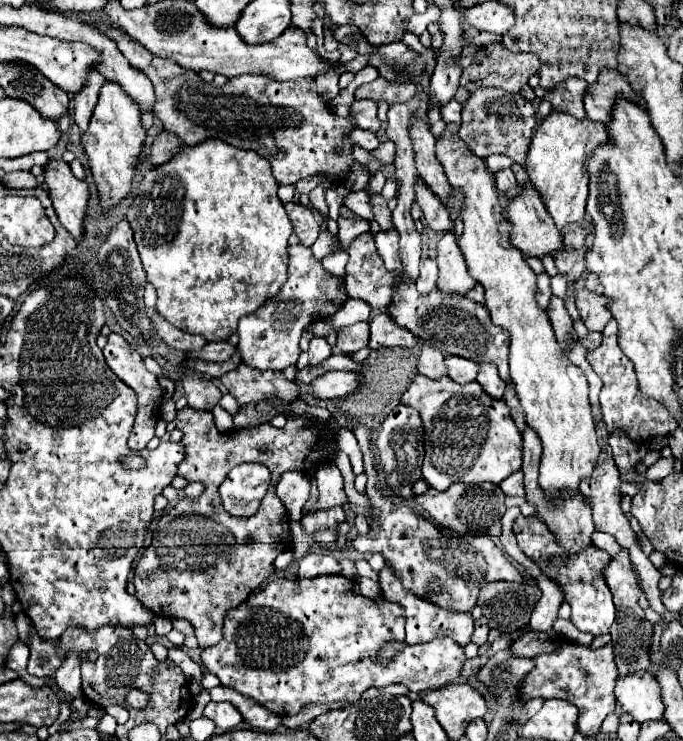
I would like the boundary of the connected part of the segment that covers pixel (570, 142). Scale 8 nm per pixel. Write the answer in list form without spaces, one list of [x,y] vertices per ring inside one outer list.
[[[551,111],[537,127],[527,155],[527,173],[531,183],[541,193],[543,203],[559,229],[569,225],[571,221],[581,221],[585,217],[585,203],[589,195],[587,159],[607,139],[609,135],[603,123],[591,119],[577,119],[565,111]]]

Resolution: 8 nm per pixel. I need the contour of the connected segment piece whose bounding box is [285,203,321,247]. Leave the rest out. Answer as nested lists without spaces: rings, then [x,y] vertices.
[[[287,203],[285,205],[287,209],[287,215],[293,223],[293,229],[295,229],[295,235],[301,239],[303,245],[311,247],[319,235],[319,223],[315,221],[315,215],[311,209],[299,205],[299,203]]]

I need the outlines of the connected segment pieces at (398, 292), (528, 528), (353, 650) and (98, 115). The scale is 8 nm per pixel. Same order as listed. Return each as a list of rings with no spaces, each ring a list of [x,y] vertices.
[[[395,229],[389,233],[375,233],[373,235],[379,255],[385,261],[387,271],[395,271],[399,275],[399,283],[393,291],[391,303],[387,305],[389,317],[403,329],[411,331],[419,341],[431,345],[445,355],[457,355],[475,363],[495,363],[499,367],[499,377],[509,385],[509,369],[507,369],[507,351],[509,339],[505,339],[505,331],[495,327],[489,319],[489,311],[483,305],[471,301],[469,297],[457,299],[457,295],[441,295],[441,291],[431,291],[427,295],[419,295],[413,287],[413,279],[405,273],[403,263],[399,259],[399,243]]]
[[[519,515],[515,519],[513,533],[517,537],[521,551],[539,565],[541,573],[547,575],[551,581],[561,585],[561,589],[565,593],[563,601],[567,601],[571,605],[571,623],[579,631],[591,633],[595,637],[607,633],[615,621],[615,605],[613,605],[611,591],[609,591],[605,577],[603,577],[603,571],[611,561],[609,553],[599,549],[599,547],[593,547],[593,545],[587,547],[585,551],[579,551],[579,553],[567,553],[555,541],[555,535],[549,531],[549,527],[543,521],[539,521],[535,515],[533,517]]]
[[[321,575],[315,579],[285,579],[277,577],[261,593],[249,597],[237,609],[229,611],[225,619],[223,639],[201,653],[207,671],[215,673],[221,685],[253,697],[265,709],[285,717],[297,715],[309,703],[357,701],[369,687],[405,685],[413,693],[423,693],[447,685],[459,677],[465,663],[463,647],[453,639],[435,639],[425,645],[407,645],[395,659],[381,663],[379,649],[389,643],[405,641],[405,613],[403,607],[391,601],[375,603],[359,593],[359,585],[343,575]]]
[[[105,81],[105,85],[101,87],[99,103],[93,111],[89,129],[81,137],[83,149],[89,157],[93,179],[99,189],[101,207],[105,213],[117,207],[119,201],[131,193],[131,183],[133,183],[133,177],[137,175],[139,155],[145,147],[145,135],[147,131],[141,125],[141,113],[137,111],[137,105],[121,91],[121,87]]]

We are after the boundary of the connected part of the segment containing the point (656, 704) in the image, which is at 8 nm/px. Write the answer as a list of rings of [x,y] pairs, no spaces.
[[[649,671],[619,677],[615,697],[637,723],[663,719],[665,705],[661,701],[661,687]]]

